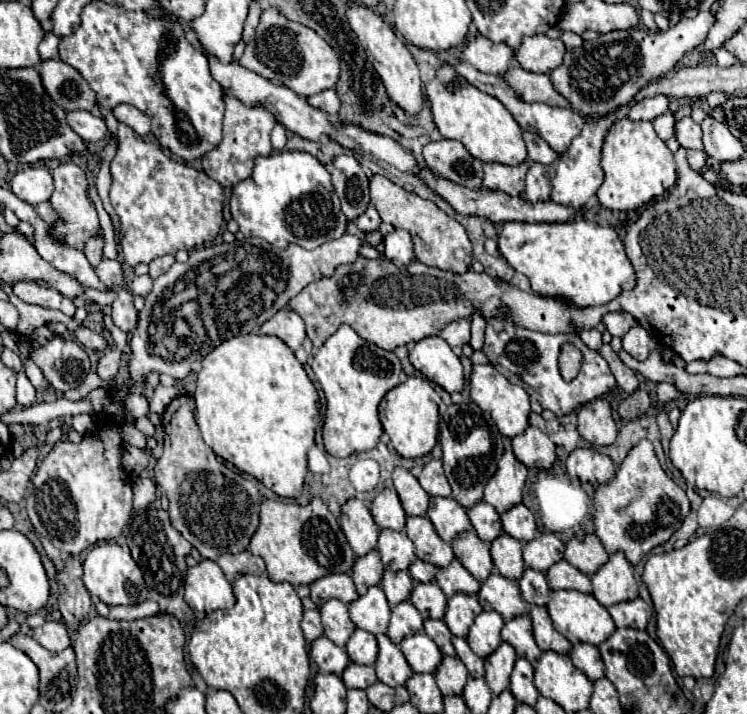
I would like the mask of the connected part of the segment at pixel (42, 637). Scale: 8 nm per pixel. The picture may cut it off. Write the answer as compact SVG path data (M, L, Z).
M47 620L41 628L33 630L33 638L51 652L59 652L59 650L65 650L67 646L71 646L71 638L69 638L69 632L63 622Z

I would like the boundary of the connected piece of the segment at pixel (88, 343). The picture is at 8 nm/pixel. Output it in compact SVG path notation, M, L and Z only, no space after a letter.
M79 328L79 330L75 330L75 338L77 338L85 348L93 348L93 350L99 350L99 352L103 352L103 350L109 348L107 340L105 340L99 332L93 332L93 330L89 330L89 328Z

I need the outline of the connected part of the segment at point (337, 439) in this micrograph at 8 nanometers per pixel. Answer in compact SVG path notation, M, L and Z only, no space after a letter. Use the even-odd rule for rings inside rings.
M343 324L319 348L311 368L327 398L327 416L323 426L325 450L331 456L347 458L355 452L375 448L383 434L377 408L383 396L405 378L401 360L393 352L381 350L373 342L363 340L351 326Z

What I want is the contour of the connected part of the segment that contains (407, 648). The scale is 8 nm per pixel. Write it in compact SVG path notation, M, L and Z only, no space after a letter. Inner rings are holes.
M417 632L409 638L405 638L399 644L399 648L405 654L413 672L421 672L421 674L437 672L437 668L443 660L441 650L437 648L437 644L425 632Z

